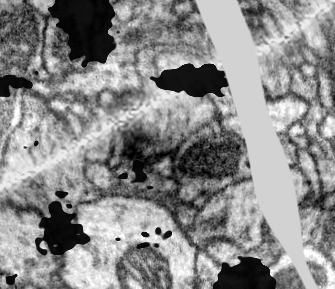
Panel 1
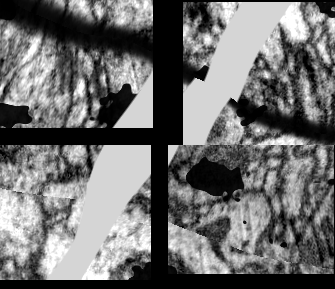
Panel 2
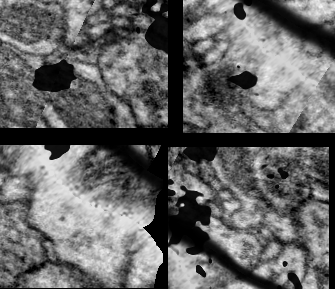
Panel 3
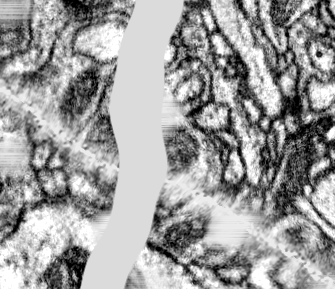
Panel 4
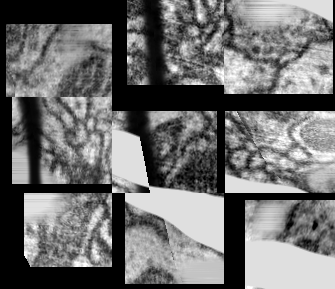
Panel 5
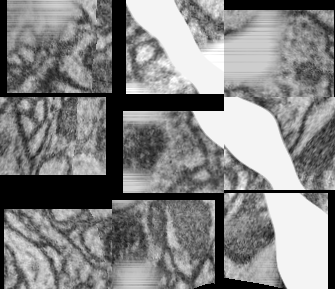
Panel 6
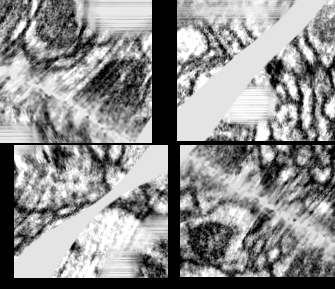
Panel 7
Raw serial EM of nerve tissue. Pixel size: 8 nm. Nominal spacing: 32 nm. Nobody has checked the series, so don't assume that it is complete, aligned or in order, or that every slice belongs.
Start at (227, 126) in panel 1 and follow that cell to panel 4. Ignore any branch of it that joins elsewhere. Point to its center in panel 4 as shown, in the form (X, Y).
(208, 119)

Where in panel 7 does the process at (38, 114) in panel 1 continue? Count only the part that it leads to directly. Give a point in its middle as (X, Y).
(53, 163)

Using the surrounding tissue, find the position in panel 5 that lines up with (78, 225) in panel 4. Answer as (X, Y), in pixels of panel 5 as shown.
(160, 244)

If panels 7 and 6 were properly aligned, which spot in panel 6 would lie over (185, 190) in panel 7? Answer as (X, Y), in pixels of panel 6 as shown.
(142, 61)

